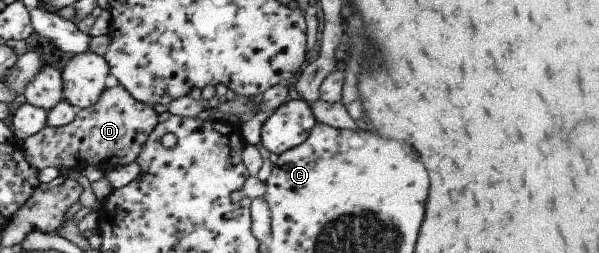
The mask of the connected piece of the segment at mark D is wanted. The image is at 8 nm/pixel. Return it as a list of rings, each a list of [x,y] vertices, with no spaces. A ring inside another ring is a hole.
[[[117,85],[114,88],[105,89],[94,105],[80,109],[69,124],[62,127],[46,126],[36,135],[27,137],[21,142],[20,150],[26,163],[36,171],[46,167],[80,171],[86,166],[93,166],[105,174],[115,167],[131,164],[136,159],[151,128],[157,124],[155,116],[152,107],[136,101],[121,85]]]

